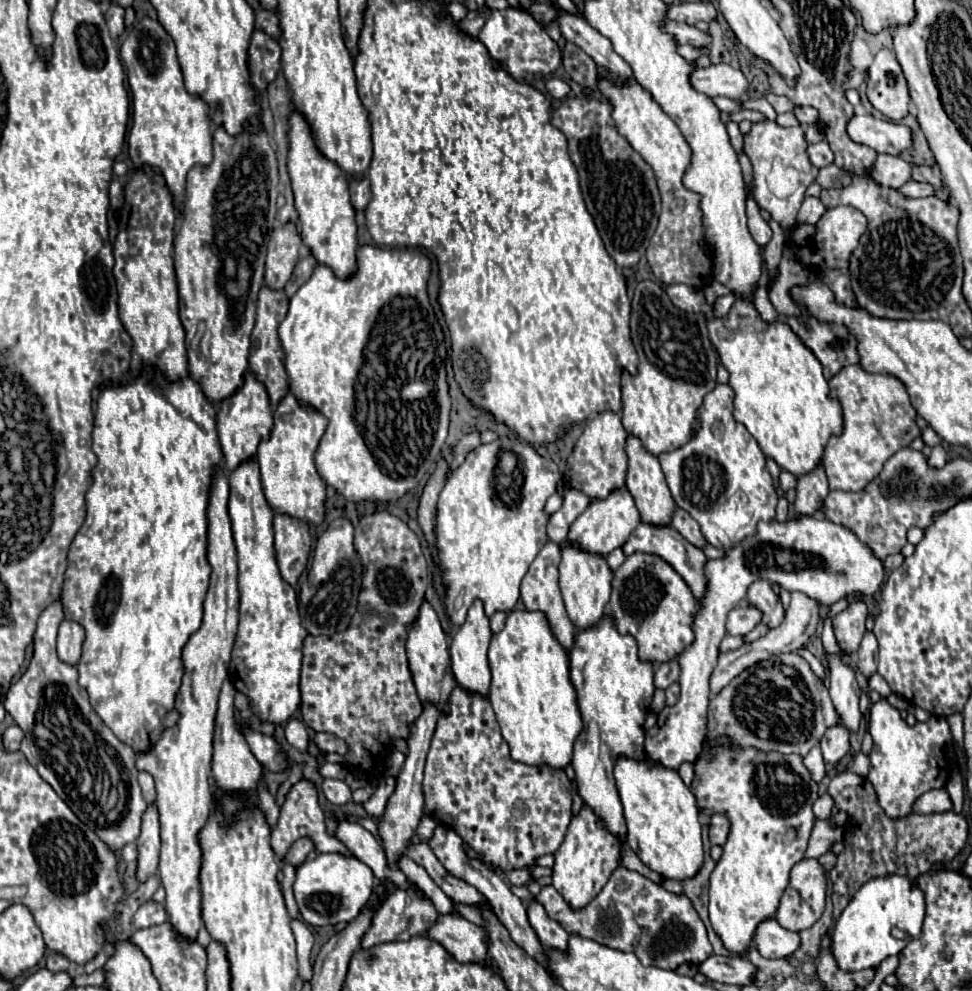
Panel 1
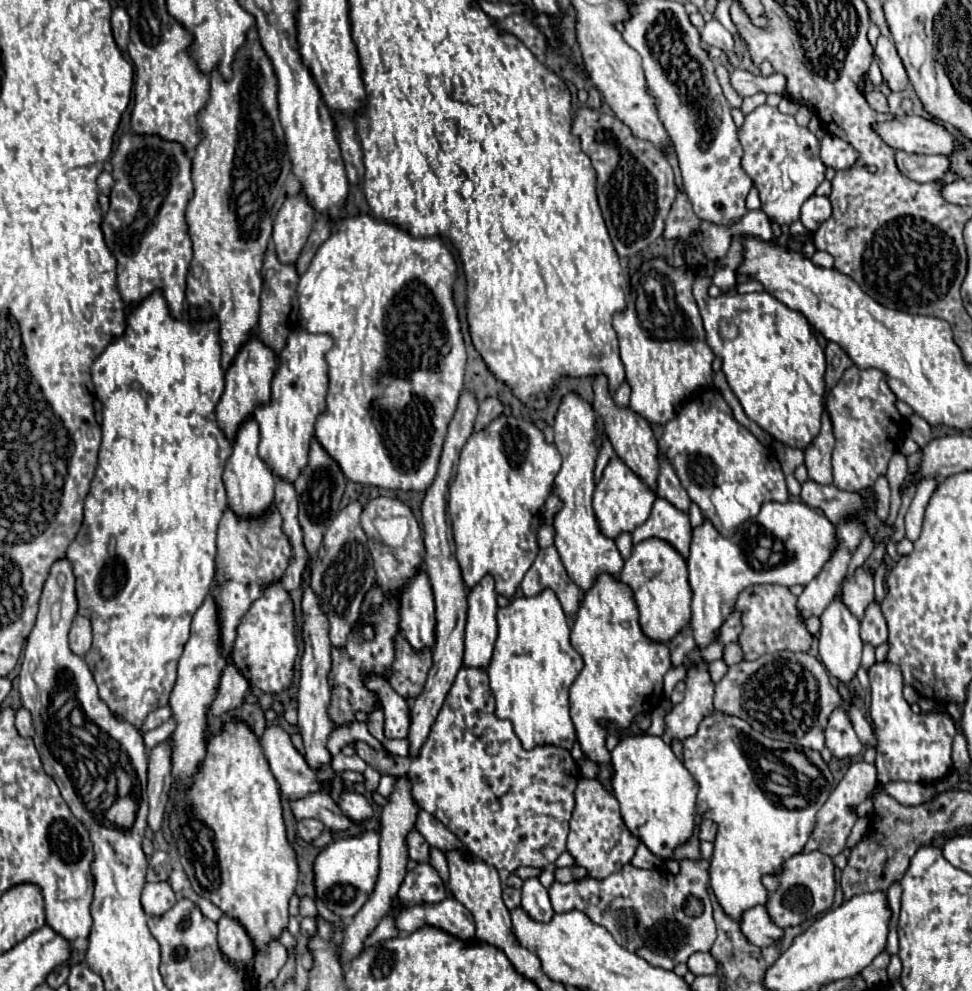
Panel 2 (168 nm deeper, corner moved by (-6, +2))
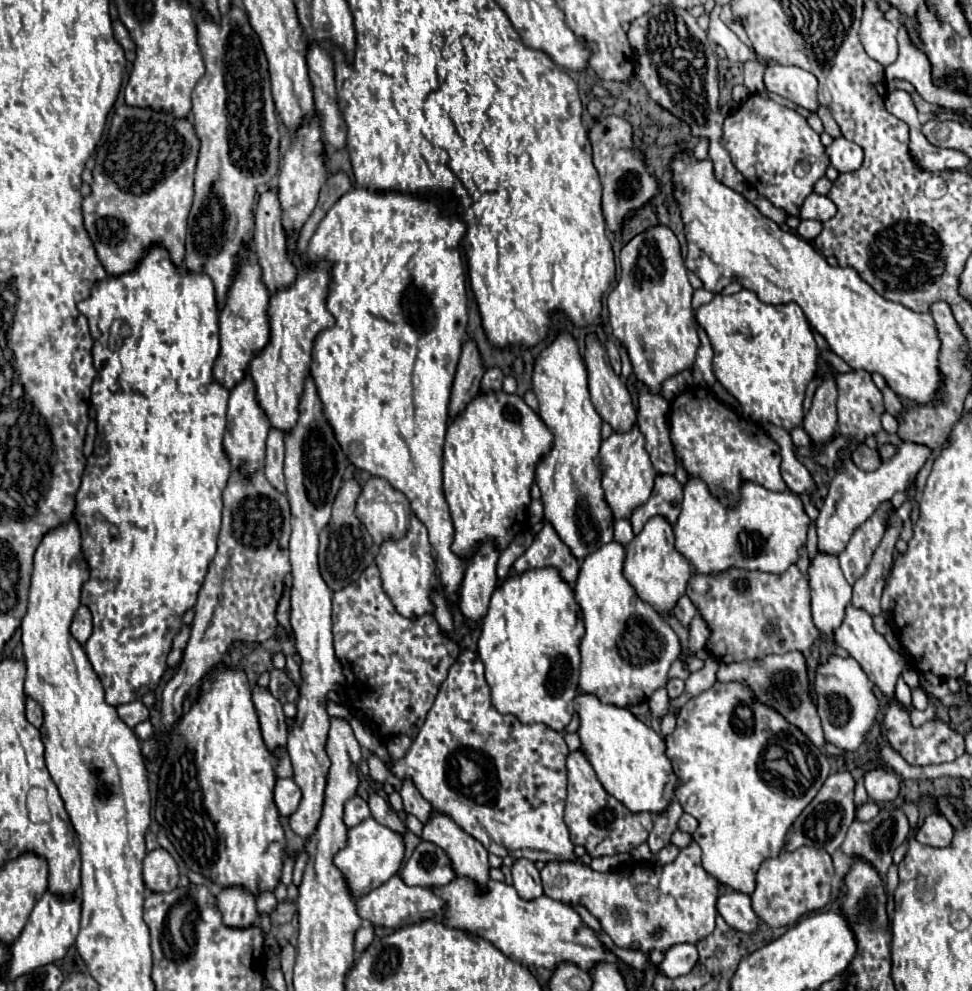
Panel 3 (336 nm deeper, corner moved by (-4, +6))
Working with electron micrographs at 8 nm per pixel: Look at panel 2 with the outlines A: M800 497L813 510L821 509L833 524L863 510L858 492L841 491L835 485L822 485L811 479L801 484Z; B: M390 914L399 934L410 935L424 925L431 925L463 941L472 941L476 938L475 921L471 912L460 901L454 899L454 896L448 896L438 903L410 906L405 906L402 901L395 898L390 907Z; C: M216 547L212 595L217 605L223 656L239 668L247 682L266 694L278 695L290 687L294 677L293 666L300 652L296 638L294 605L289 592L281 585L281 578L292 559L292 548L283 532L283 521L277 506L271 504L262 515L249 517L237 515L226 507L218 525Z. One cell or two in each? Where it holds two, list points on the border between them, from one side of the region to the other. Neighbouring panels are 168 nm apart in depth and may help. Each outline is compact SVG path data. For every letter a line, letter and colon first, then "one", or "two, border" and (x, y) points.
A: one
B: one
C: two, border (280, 582), (271, 582), (241, 618), (236, 629), (236, 636), (229, 660)

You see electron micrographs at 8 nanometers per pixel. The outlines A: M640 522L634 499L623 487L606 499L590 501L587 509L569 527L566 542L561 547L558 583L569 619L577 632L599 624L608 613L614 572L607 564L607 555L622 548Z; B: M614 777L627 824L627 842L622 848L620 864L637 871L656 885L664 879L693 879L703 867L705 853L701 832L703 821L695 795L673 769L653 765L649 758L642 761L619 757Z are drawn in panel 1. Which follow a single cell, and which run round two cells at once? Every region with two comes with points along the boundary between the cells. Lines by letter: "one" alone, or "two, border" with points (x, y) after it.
A: two, border (566, 543), (593, 554), (600, 554), (605, 558)
B: two, border (627, 845), (645, 864), (663, 880)

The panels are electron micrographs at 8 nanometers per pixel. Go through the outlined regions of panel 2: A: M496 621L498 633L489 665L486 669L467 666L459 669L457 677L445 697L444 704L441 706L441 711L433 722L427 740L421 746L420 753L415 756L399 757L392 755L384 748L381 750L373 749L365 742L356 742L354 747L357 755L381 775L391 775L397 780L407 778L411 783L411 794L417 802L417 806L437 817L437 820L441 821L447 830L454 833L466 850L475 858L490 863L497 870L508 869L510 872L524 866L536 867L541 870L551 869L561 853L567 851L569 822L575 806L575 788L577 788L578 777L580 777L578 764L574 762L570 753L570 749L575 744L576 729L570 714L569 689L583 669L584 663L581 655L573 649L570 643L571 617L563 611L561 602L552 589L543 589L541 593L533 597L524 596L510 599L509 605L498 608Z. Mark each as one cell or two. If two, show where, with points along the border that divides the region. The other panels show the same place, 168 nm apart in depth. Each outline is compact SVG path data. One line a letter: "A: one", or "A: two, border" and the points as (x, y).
A: two, border (486, 669), (494, 714), (511, 724), (524, 748), (547, 743), (569, 750)

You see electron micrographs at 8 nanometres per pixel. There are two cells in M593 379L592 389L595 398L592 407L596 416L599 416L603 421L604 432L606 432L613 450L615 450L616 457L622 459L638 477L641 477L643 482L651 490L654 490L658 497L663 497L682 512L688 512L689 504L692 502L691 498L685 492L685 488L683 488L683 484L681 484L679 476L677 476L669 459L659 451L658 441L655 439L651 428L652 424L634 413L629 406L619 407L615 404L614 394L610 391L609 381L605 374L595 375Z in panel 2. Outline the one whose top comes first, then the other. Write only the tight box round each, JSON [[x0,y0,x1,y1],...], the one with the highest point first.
[[592,374,659,490],[654,451,692,512]]

